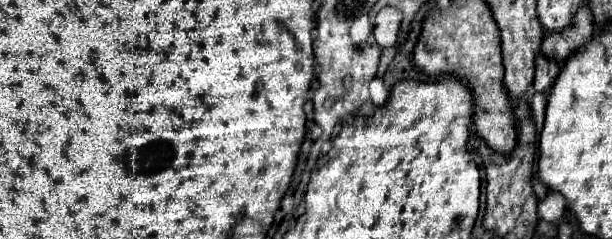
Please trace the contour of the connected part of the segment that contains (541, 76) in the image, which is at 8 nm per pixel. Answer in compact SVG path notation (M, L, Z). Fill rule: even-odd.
M538 53L536 55L536 77L534 77L534 89L538 91L538 93L548 93L550 91L550 87L552 87L552 79L550 79L550 75L548 75L548 59L542 55L542 53Z

